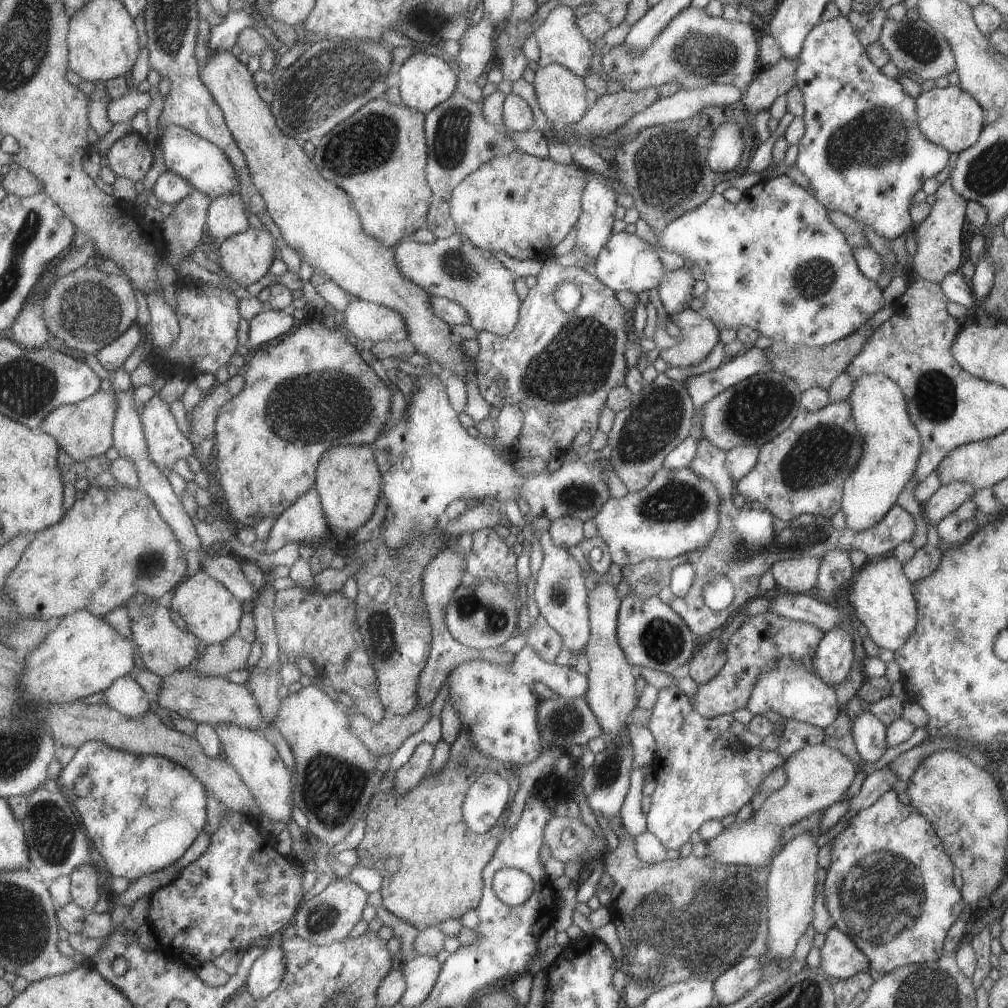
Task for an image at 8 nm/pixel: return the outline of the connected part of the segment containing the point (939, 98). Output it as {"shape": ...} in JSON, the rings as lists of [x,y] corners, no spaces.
{"shape":[[[948,84],[944,88],[935,87],[925,93],[919,93],[914,101],[917,126],[921,134],[932,143],[945,147],[949,153],[957,154],[977,142],[983,128],[984,110],[968,92]]]}

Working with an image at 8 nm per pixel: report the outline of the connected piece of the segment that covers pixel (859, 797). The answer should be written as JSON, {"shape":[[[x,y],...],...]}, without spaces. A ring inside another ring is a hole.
{"shape":[[[886,766],[866,775],[862,780],[859,792],[848,798],[848,808],[854,812],[859,812],[871,806],[878,796],[891,789],[895,780],[896,776],[893,771],[887,769]]]}

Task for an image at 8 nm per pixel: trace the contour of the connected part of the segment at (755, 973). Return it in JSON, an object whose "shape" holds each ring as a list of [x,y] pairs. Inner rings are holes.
{"shape":[[[744,958],[735,967],[722,972],[713,982],[713,1004],[727,1005],[745,996],[761,980],[761,970],[757,962],[763,960]]]}

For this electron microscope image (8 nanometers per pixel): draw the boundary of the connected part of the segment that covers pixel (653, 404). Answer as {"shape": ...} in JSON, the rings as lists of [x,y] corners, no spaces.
{"shape":[[[657,373],[654,380],[644,381],[641,390],[631,395],[627,408],[614,413],[611,430],[607,433],[606,442],[611,446],[608,460],[629,493],[641,490],[655,474],[654,467],[688,437],[694,410],[683,382]]]}

